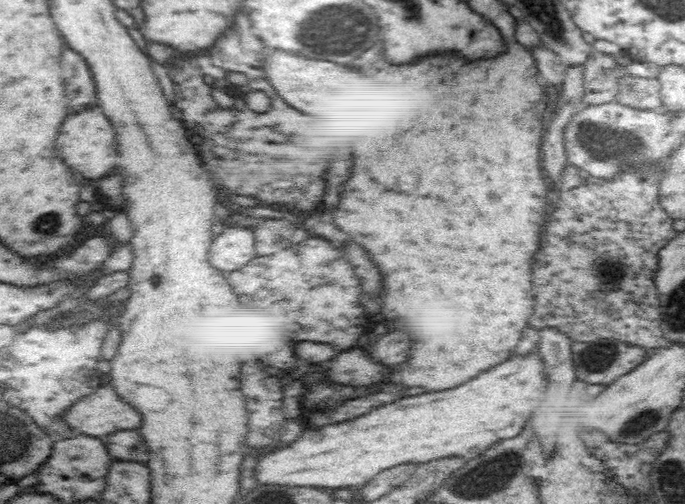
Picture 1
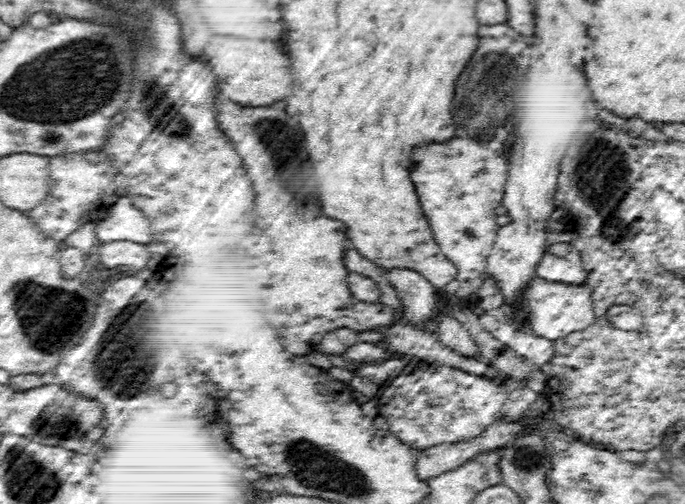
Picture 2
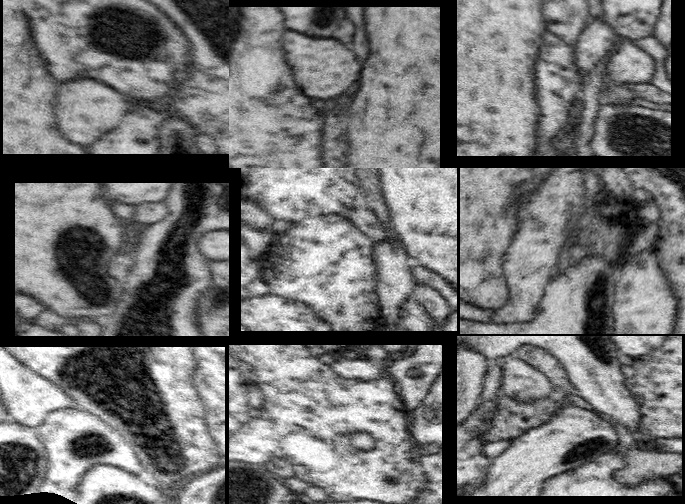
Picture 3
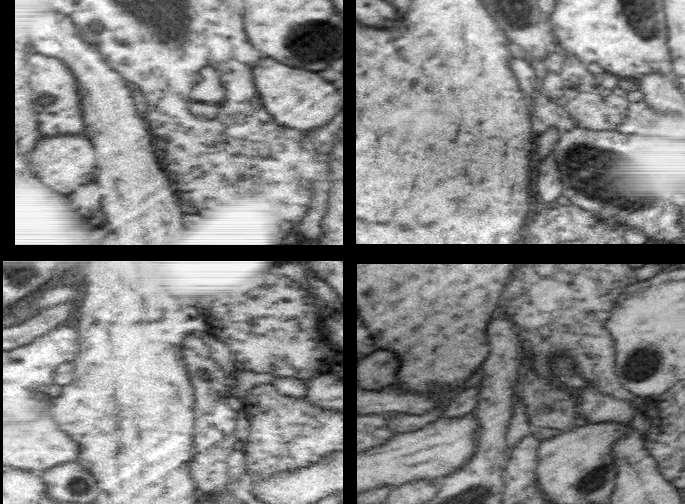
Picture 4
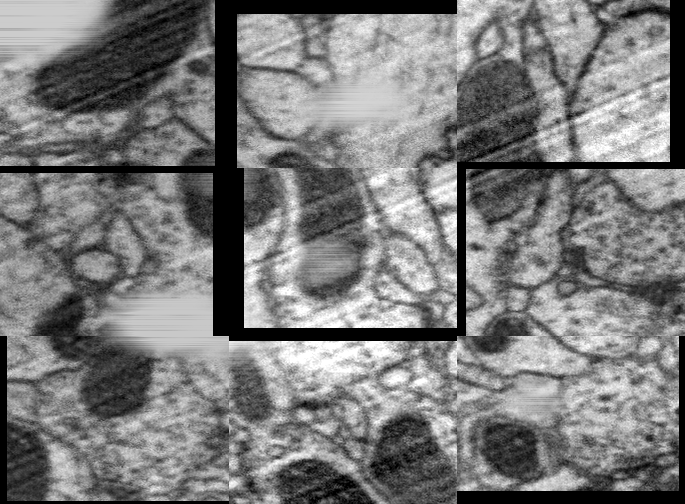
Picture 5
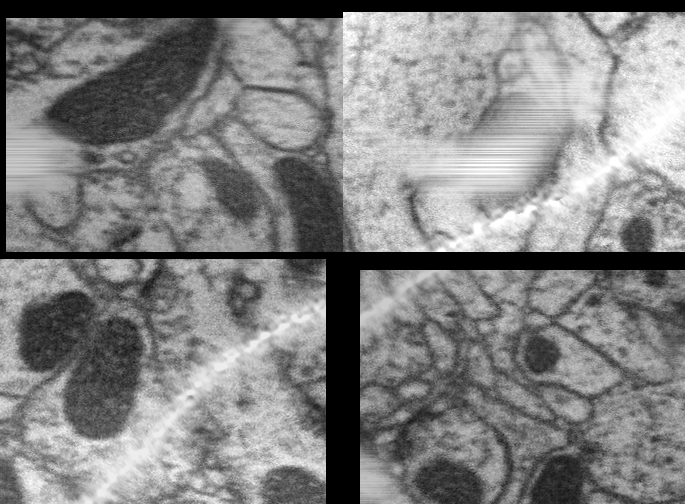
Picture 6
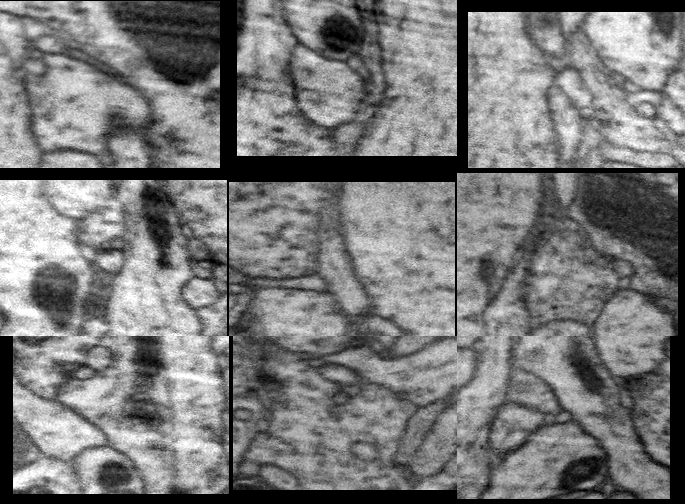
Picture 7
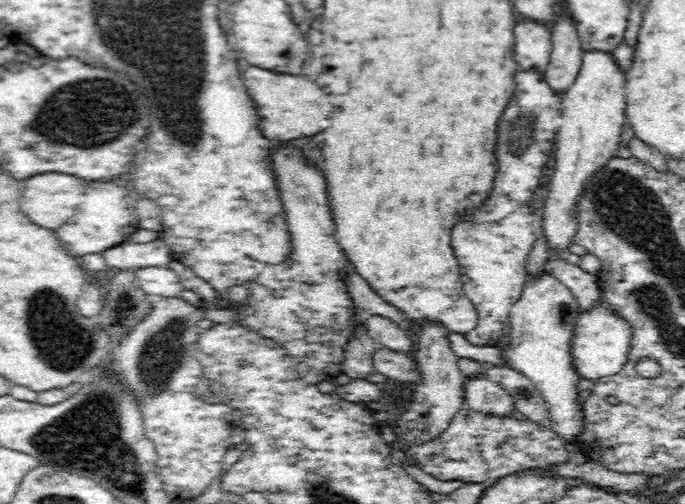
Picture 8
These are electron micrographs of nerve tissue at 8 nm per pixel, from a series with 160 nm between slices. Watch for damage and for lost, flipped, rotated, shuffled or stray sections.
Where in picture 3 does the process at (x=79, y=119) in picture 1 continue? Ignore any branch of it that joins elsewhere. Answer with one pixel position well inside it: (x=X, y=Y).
(x=82, y=112)

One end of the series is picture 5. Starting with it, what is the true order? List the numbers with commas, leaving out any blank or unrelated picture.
5, 6, 2, 8, 3, 7, 4, 1

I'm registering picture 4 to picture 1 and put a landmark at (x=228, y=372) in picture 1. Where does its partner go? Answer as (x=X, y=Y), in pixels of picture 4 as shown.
(x=196, y=400)

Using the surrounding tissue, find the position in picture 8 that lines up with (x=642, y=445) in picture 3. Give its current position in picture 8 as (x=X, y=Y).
(x=630, y=485)

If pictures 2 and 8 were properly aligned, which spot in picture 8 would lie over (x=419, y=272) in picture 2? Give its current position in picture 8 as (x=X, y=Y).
(x=434, y=309)

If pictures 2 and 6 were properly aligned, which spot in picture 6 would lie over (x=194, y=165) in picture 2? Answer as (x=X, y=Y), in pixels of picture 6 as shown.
(x=230, y=197)

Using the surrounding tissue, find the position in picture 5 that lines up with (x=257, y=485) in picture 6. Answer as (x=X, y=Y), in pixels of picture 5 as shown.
(x=276, y=480)

